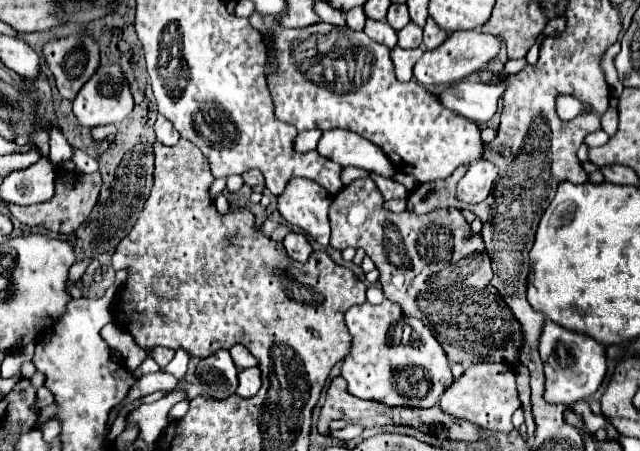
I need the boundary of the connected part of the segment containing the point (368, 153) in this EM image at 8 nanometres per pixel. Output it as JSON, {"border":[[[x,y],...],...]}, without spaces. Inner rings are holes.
{"border":[[[341,129],[323,131],[317,151],[321,157],[327,157],[339,163],[341,167],[361,165],[361,169],[375,171],[383,177],[395,175],[389,157],[375,143],[369,143],[365,137],[353,131],[341,131]]]}

